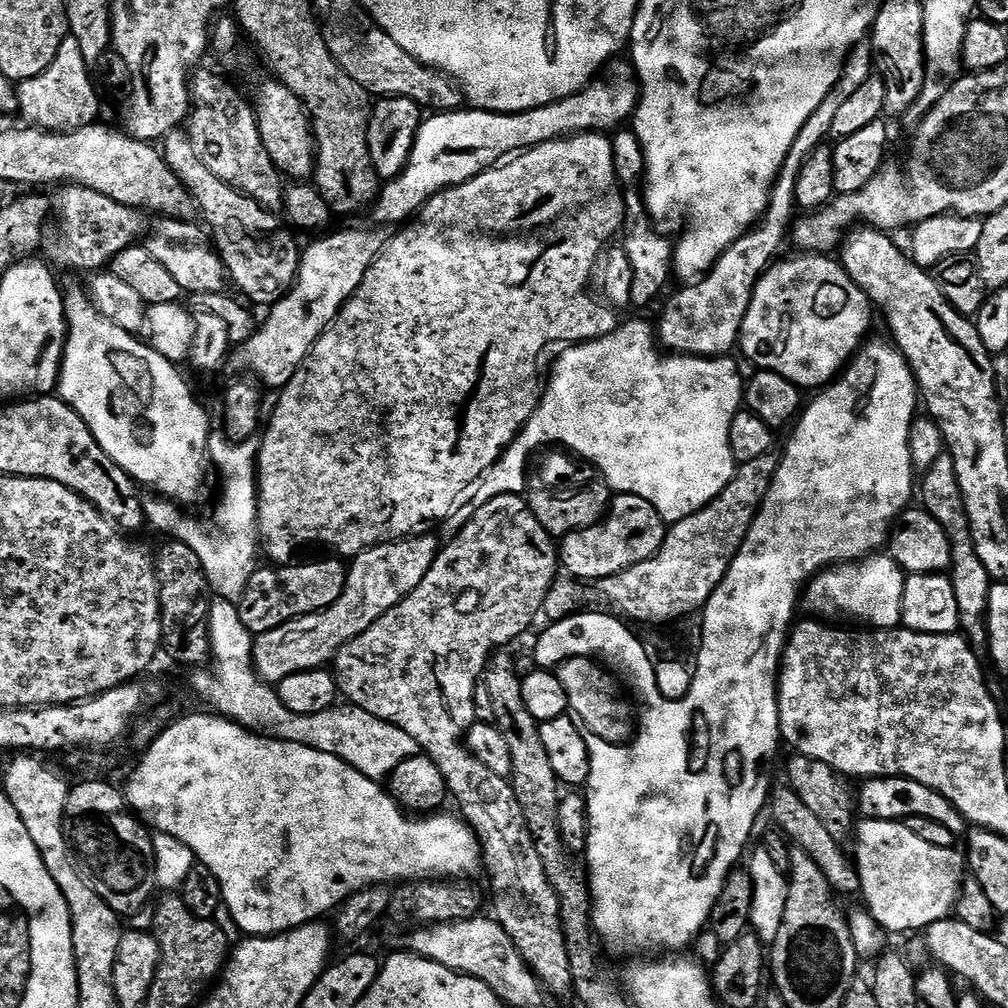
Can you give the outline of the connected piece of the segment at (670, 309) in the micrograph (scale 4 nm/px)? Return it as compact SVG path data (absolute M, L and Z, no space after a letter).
M861 42L849 52L848 59L840 70L840 79L832 87L830 94L826 94L822 106L818 106L818 110L814 110L814 114L806 118L806 126L798 130L798 138L794 138L794 146L790 146L790 154L786 154L786 162L782 162L776 185L768 195L768 209L764 211L760 223L755 228L749 228L742 238L738 238L738 242L731 244L699 282L691 286L680 286L665 302L664 313L660 316L660 328L658 324L658 340L669 353L681 356L728 356L731 348L735 349L739 345L742 322L746 318L746 310L750 310L756 284L781 255L779 252L784 240L786 244L789 239L794 217L798 212L798 174L802 174L806 158L810 158L810 154L814 154L814 150L821 148L831 137L834 117L840 107L873 74L871 43Z

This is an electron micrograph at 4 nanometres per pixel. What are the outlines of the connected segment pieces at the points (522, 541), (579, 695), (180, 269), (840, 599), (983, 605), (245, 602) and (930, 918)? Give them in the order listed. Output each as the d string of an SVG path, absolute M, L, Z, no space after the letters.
M502 494L498 498L490 498L490 502L486 502L486 506L482 506L482 510L478 510L474 514L474 518L470 518L470 522L466 522L466 526L462 526L460 533L451 537L447 543L437 552L436 561L430 566L430 570L426 570L426 578L422 578L422 582L418 582L418 586L405 600L398 602L398 606L386 610L386 614L382 614L382 618L378 618L378 622L374 622L374 626L370 626L370 630L358 634L358 638L346 642L346 646L342 646L336 651L334 657L334 665L336 664L336 668L334 667L336 687L339 695L343 699L344 696L348 699L345 701L351 707L366 710L370 714L377 716L380 720L385 720L402 730L406 730L406 734L410 734L410 738L414 738L414 742L418 742L421 753L429 756L434 762L434 766L438 766L438 770L442 770L442 778L446 778L448 783L449 797L453 801L456 799L456 804L460 807L458 809L459 815L464 823L476 833L476 839L480 842L483 867L486 869L486 872L488 868L489 874L492 875L493 910L491 909L491 911L494 913L495 920L502 926L502 930L506 930L506 934L510 934L514 946L518 946L518 954L522 954L526 966L538 977L541 985L551 995L552 992L556 996L564 996L567 992L569 995L573 991L572 975L570 974L570 954L566 946L566 938L564 937L564 923L560 921L558 894L554 894L554 890L546 878L544 867L542 866L542 858L538 854L538 850L532 841L530 830L526 826L526 818L522 814L522 806L518 806L518 798L514 798L512 781L509 777L494 774L494 770L490 770L487 766L482 766L482 762L478 762L478 758L474 758L468 752L468 745L465 743L469 730L472 729L473 724L477 723L474 690L476 685L481 683L484 670L488 666L489 656L497 650L507 649L509 647L508 643L511 640L518 639L535 622L536 615L539 617L543 613L546 594L552 589L552 585L558 579L558 544L550 533L542 530L542 522L538 522L538 518L534 518L527 499L523 495L515 496L514 494Z
M567 657L559 664L556 676L566 691L569 709L579 723L607 744L625 745L633 737L636 724L634 712L632 716L632 710L618 688L617 679L591 657Z
M160 218L157 221L144 247L177 279L180 290L189 295L224 292L228 286L227 272L205 229L202 227L196 236L188 236L188 228L184 228L186 220Z
M873 554L855 562L837 564L813 576L802 593L802 604L813 612L809 612L813 617L824 622L843 622L864 630L898 628L902 624L905 579L904 569L892 561L891 555Z
M945 454L934 462L924 473L924 481L919 481L918 496L922 506L937 522L942 522L942 530L946 530L946 538L952 543L952 566L950 579L954 586L954 594L958 594L958 614L960 615L959 631L965 640L977 650L988 646L988 599L993 586L993 579L982 566L982 558L978 558L975 546L972 545L972 531L968 515L964 509L962 490L958 482L958 474L954 470L952 457Z
M331 559L316 560L313 564L292 562L287 566L257 567L238 601L242 626L246 626L246 630L257 637L299 616L323 612L325 608L338 602L346 586L348 568L343 559Z
M861 819L855 825L855 836L854 865L860 879L859 895L864 896L863 907L878 927L884 928L888 934L916 931L919 933L921 930L927 930L934 922L949 919L953 915L962 881L966 876L965 857L961 853L959 856L955 847L930 846L930 842L922 842L918 834L912 833L907 823L898 820Z

